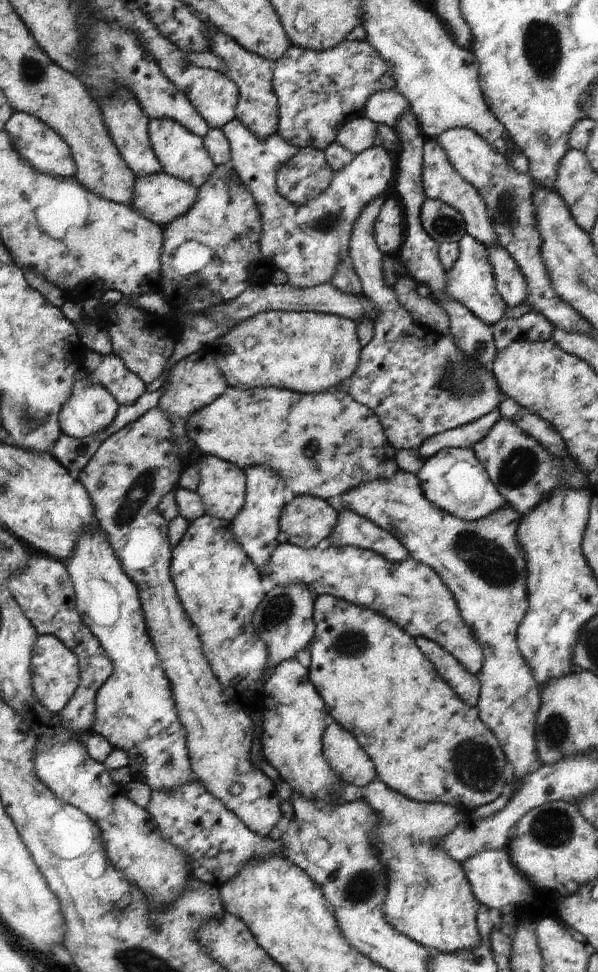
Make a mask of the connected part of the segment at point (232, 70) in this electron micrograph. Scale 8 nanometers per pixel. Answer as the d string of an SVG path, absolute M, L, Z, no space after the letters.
M207 22L206 27L210 38L209 52L224 62L224 70L219 72L235 83L238 90L234 118L255 138L260 141L267 139L276 132L278 119L278 104L272 89L272 61L240 47L231 37L214 29Z

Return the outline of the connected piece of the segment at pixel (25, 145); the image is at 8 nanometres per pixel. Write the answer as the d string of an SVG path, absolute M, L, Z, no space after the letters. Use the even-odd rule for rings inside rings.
M13 110L9 120L2 128L8 135L13 148L23 157L23 160L38 173L52 177L69 178L73 177L76 171L70 148L64 140L49 128L42 120L31 116L23 111Z

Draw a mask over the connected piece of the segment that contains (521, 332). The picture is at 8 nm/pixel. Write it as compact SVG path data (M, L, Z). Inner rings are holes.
M529 311L519 318L502 316L491 326L493 344L497 351L503 350L516 340L546 341L551 339L554 326L544 316Z

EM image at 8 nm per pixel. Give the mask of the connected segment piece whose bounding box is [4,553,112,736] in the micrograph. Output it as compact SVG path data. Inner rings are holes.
M29 553L24 567L13 571L4 582L12 599L19 605L23 616L27 617L35 632L38 635L55 636L76 656L79 682L58 715L60 723L71 732L76 732L78 736L83 732L89 732L95 710L94 696L112 673L112 664L74 609L74 590L64 563L43 553L39 556Z

